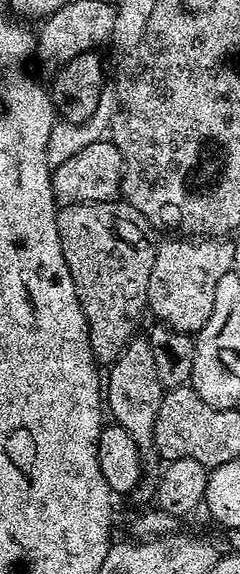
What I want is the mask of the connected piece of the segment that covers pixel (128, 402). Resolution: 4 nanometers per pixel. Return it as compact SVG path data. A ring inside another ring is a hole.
M133 337L122 349L119 357L106 371L106 411L113 415L115 426L126 429L134 437L134 445L140 451L145 468L158 463L154 445L154 421L158 421L158 405L164 396L165 388L160 386L158 371L154 369L152 346L144 337ZM108 371L108 375L107 375Z

